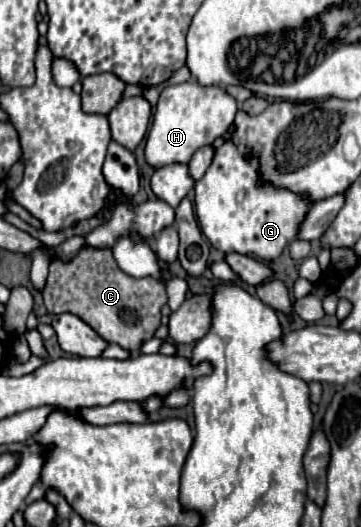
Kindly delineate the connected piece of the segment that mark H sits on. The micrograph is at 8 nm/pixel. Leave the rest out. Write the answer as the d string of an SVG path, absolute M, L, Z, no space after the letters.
M193 78L183 84L165 86L153 112L151 132L147 134L145 158L149 166L159 168L175 162L187 164L195 150L213 144L213 140L227 130L227 126L235 120L235 114L235 98L227 94L227 90L221 86L201 86Z

